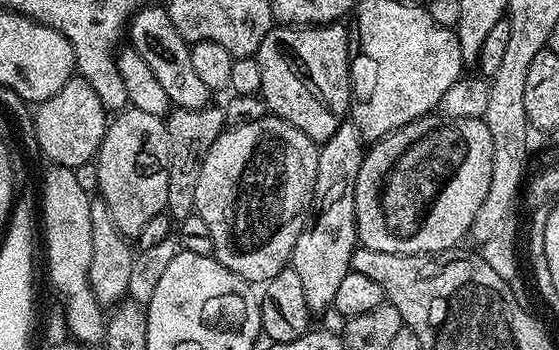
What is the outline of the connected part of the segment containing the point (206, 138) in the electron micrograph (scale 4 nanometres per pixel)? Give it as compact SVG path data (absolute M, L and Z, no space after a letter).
M208 104L196 110L172 109L166 115L165 121L169 140L171 141L171 159L169 160L169 196L167 197L166 213L172 219L187 218L195 209L197 200L197 176L201 176L201 164L213 148L213 140L225 129L223 106Z

